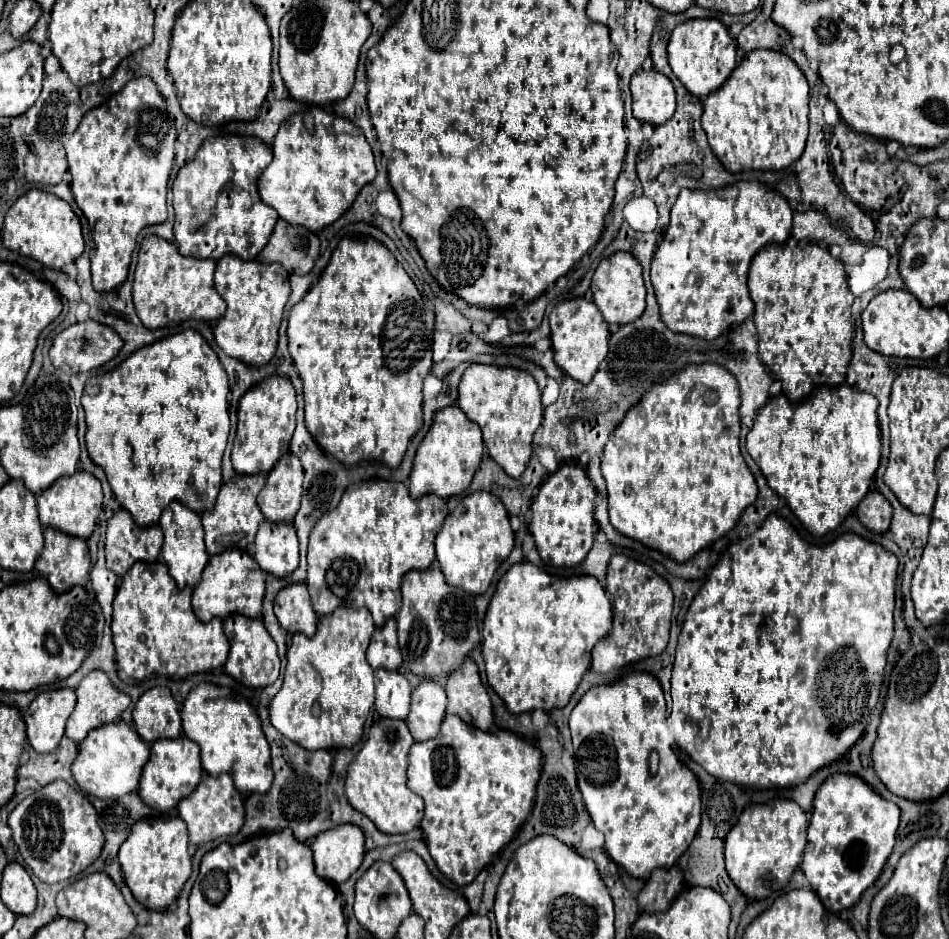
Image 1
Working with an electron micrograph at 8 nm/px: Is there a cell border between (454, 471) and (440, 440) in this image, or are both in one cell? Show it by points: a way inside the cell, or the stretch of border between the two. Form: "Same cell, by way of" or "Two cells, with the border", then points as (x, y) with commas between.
Same cell, by way of (455, 468), (440, 447)

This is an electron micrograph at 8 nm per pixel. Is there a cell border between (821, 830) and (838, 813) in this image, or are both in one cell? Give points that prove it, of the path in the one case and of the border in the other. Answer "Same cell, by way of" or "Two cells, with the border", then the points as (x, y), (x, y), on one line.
Same cell, by way of (827, 821)

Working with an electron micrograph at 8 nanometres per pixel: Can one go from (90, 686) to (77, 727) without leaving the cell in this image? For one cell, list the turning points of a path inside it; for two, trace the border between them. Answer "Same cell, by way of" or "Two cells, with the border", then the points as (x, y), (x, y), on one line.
Same cell, by way of (88, 707)

